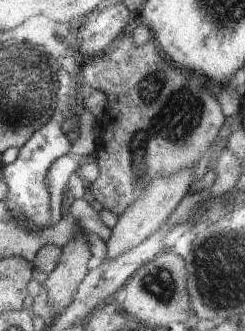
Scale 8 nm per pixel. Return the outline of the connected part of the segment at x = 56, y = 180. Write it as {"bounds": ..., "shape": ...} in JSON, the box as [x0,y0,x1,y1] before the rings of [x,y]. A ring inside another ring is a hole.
{"bounds":[46,154,81,226],"shape":[[[67,154],[58,157],[49,168],[46,176],[46,185],[49,191],[51,219],[49,219],[50,223],[48,225],[53,226],[62,219],[62,201],[68,197],[67,182],[80,162],[81,159],[75,159]]]}

